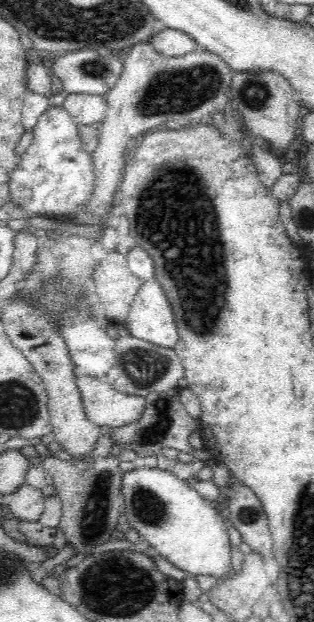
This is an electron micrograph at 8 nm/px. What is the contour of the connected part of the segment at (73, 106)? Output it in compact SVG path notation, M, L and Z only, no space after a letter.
M68 94L61 105L77 125L99 125L107 110L105 97L98 94Z

